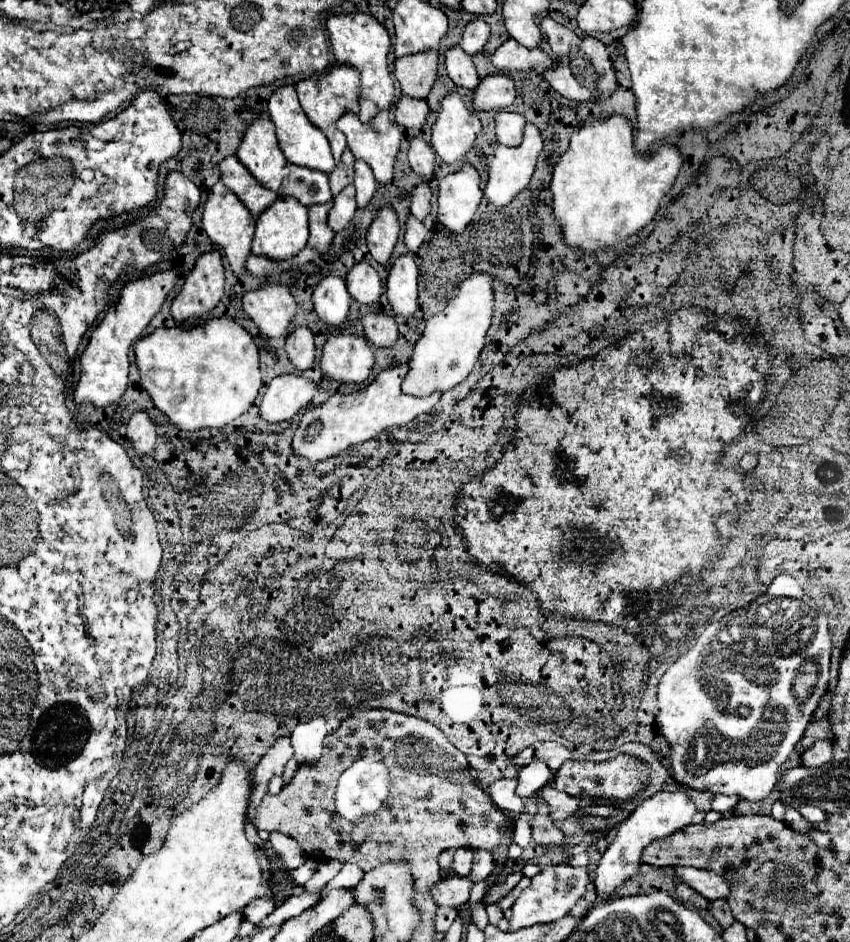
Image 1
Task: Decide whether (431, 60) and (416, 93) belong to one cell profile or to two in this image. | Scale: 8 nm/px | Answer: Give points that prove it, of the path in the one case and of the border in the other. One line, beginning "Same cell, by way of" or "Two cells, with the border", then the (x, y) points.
Same cell, by way of (412, 87)

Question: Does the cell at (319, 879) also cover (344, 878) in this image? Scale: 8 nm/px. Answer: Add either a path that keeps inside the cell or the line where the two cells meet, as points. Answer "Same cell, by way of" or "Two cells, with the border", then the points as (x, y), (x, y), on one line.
Two cells, with the border (320, 892), (331, 879), (335, 878), (335, 875), (339, 873), (344, 864)

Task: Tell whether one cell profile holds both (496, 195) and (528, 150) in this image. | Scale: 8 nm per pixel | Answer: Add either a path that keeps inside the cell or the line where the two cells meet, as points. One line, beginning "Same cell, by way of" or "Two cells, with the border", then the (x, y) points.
Same cell, by way of (511, 172)

